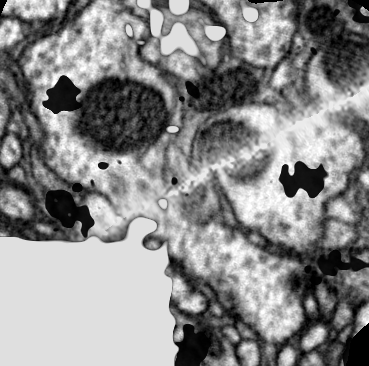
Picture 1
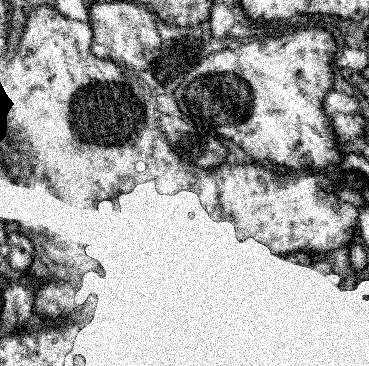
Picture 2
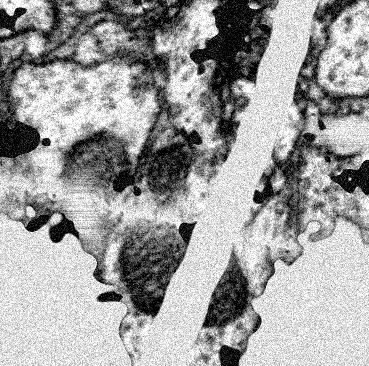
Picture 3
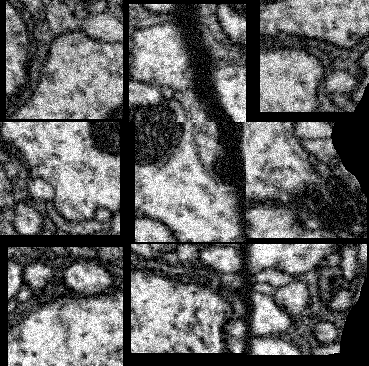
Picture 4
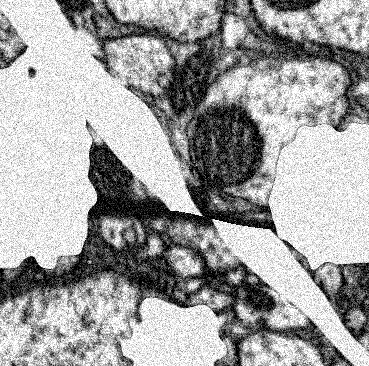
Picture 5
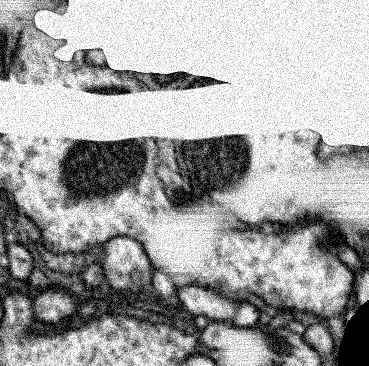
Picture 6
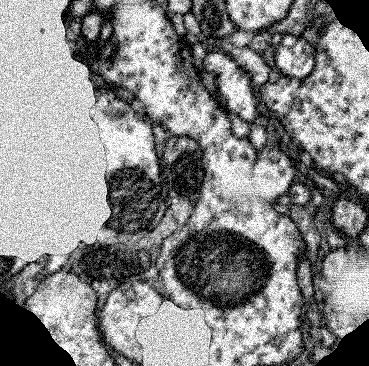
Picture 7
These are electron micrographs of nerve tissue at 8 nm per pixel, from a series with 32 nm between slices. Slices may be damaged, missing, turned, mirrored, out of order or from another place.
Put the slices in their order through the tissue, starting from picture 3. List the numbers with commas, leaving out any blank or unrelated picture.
3, 7, 1, 6, 2, 5, 4

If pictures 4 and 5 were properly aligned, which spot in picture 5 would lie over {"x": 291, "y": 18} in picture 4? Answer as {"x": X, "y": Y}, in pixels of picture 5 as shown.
{"x": 317, "y": 25}

